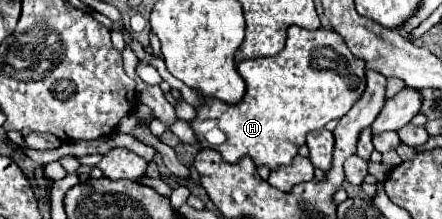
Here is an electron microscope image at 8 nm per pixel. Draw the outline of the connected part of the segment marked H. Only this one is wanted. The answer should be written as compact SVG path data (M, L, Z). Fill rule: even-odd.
M290 26L288 42L282 52L274 56L242 60L238 64L238 70L246 82L246 96L242 98L242 102L236 106L228 106L220 100L214 99L214 104L210 100L208 106L198 110L196 120L192 120L192 128L198 140L202 142L202 146L204 146L204 134L212 128L220 128L226 134L226 142L216 146L216 150L222 154L226 162L232 164L240 160L244 154L248 154L258 166L266 164L270 170L290 164L292 158L298 154L298 148L306 142L306 134L324 128L330 120L342 118L366 88L364 62L352 56L346 42L334 30L326 30L326 28L304 30L300 26Z

